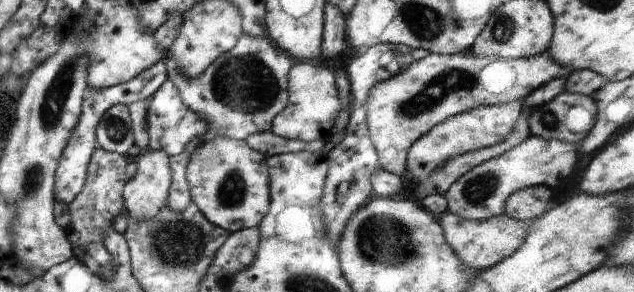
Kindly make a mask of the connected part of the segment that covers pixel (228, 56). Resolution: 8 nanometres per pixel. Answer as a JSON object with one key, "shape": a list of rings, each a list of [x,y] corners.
{"shape":[[[243,34],[233,49],[223,53],[201,77],[187,78],[182,67],[165,57],[167,78],[179,90],[183,104],[195,114],[207,118],[209,136],[247,140],[254,134],[269,133],[274,118],[289,104],[289,74],[293,57],[277,48],[267,36],[251,38]]]}

